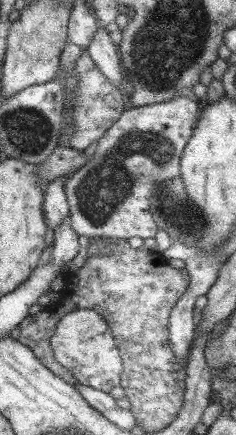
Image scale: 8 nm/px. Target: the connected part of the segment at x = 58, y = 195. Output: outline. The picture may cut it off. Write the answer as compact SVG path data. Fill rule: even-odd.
M63 175L55 181L51 181L45 187L43 200L43 215L47 219L47 225L50 229L55 229L57 225L61 225L63 219L68 218L70 207L67 201L67 193L65 193L65 182L68 176Z

